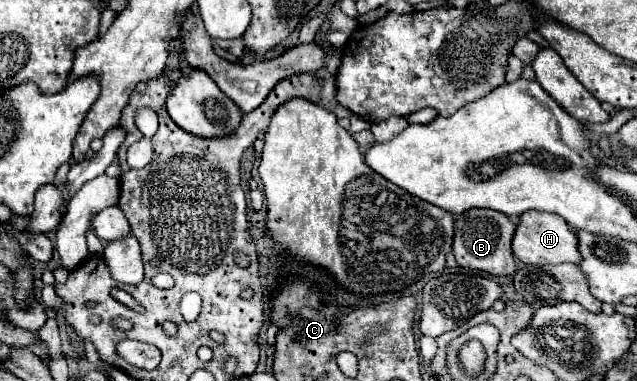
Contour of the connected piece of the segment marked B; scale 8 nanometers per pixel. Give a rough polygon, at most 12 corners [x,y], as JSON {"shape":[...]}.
{"shape":[[496,210],[456,218],[462,268],[510,276],[516,224]]}

